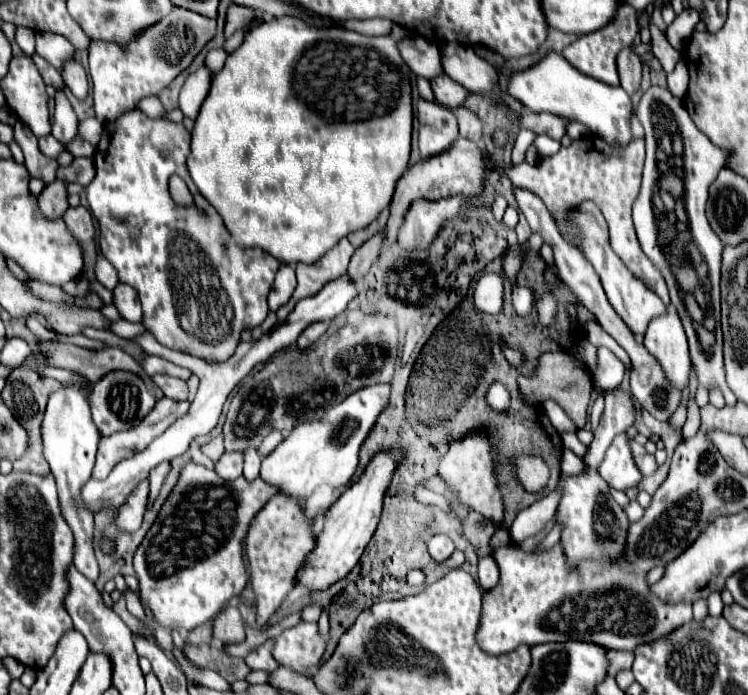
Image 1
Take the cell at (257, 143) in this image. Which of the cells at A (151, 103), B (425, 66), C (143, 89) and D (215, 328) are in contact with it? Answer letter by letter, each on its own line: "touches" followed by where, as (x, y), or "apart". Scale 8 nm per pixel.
A: apart
B: touches (403, 58)
C: apart
D: touches (217, 210)

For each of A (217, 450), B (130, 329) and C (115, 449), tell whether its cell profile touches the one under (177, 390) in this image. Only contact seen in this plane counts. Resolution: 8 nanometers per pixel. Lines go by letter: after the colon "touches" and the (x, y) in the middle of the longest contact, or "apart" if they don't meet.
A: apart
B: apart
C: touches (175, 399)

